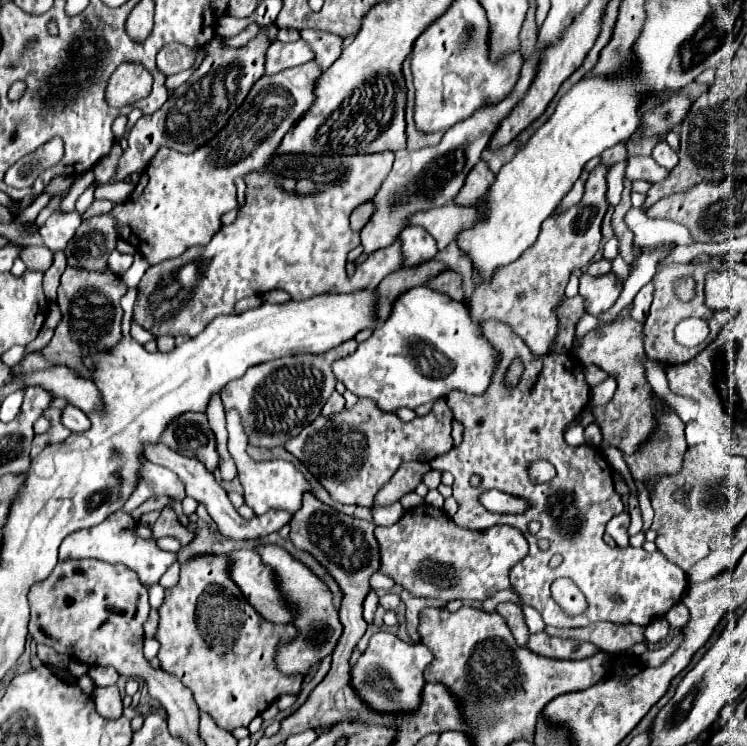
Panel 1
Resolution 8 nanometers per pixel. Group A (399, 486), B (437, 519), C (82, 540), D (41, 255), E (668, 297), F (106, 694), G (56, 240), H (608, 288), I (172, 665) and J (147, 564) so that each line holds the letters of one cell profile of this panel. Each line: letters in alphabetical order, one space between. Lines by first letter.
A
B
C J
D
E
F
G
H
I

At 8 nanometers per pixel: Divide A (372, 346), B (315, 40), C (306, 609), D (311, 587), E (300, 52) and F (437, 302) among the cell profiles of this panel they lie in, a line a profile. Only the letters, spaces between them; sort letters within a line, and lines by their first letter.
A F
B
C D
E

